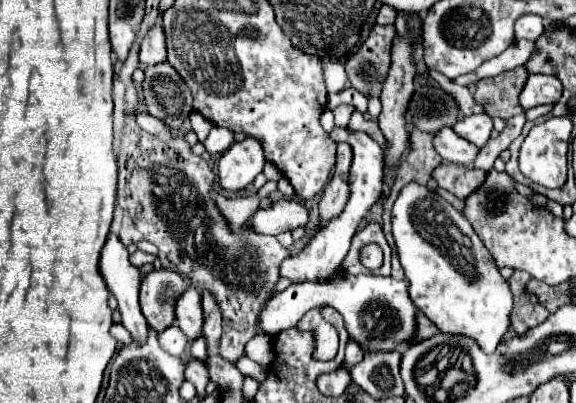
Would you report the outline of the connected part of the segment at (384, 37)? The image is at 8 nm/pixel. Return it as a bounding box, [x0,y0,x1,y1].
[344,25,396,97]

